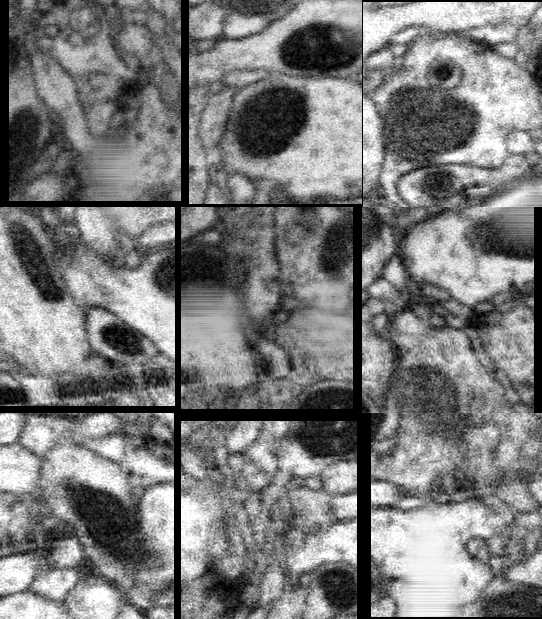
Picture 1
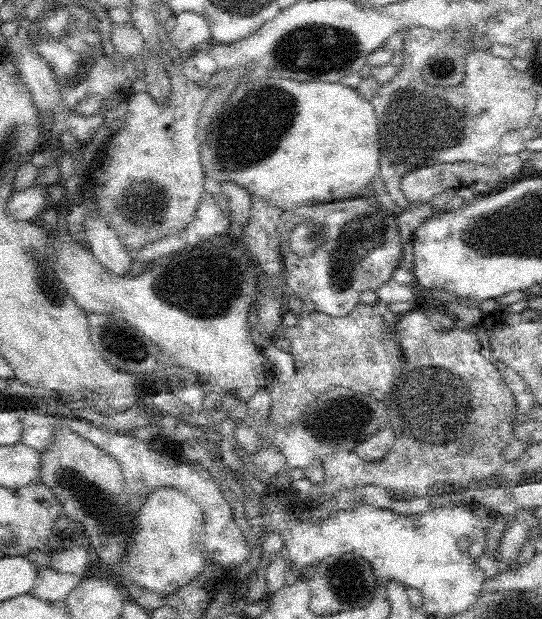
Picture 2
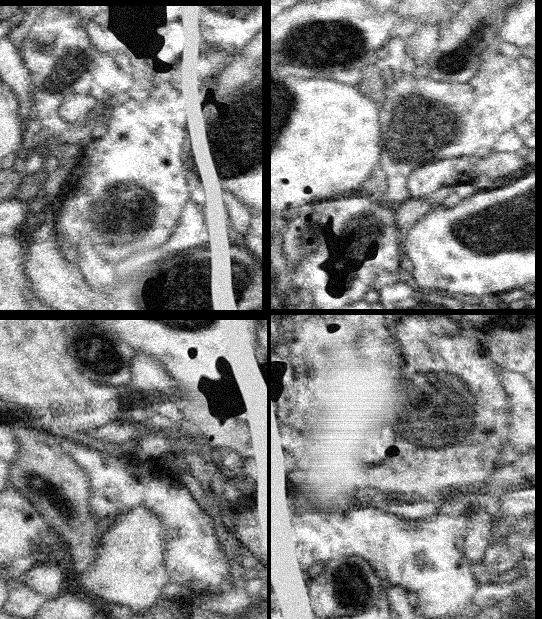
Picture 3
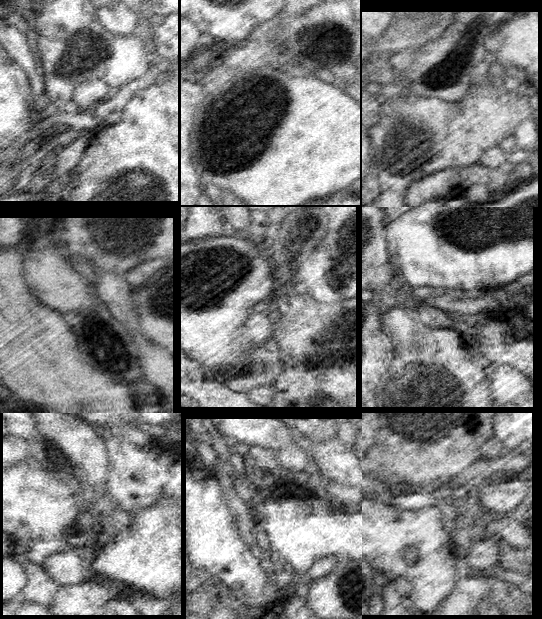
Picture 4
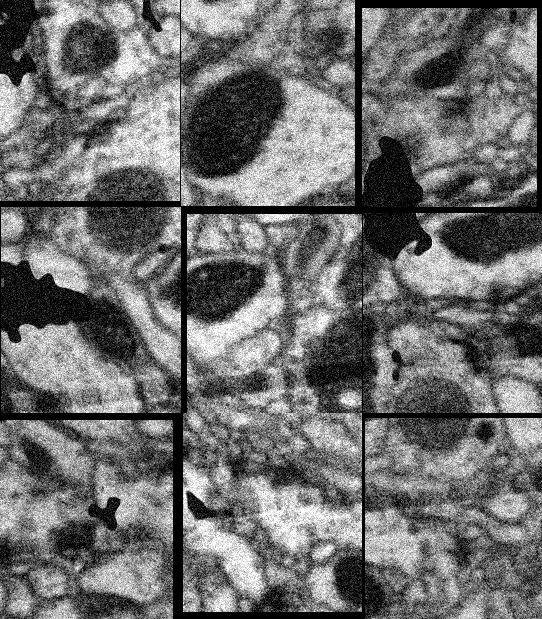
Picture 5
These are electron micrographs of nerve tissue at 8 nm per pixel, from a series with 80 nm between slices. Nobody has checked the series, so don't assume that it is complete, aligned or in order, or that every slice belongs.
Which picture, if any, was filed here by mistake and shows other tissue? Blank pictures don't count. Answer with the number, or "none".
none

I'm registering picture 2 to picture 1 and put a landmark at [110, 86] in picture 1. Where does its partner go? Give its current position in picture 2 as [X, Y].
[102, 92]

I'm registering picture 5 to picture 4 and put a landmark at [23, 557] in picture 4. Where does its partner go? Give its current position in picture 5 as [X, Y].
[13, 568]

